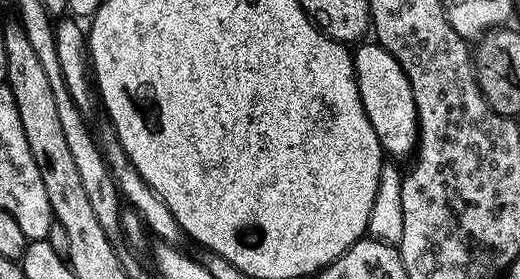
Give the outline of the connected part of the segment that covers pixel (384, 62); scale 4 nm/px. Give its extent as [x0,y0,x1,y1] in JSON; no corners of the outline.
[354,41,420,158]

